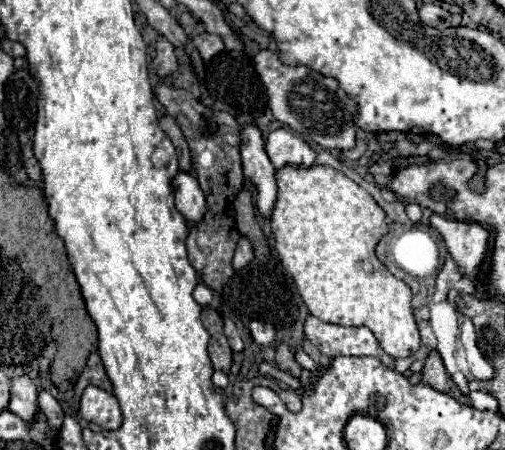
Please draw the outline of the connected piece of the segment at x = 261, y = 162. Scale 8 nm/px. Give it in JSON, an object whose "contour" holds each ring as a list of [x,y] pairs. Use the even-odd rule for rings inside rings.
{"contour":[[[246,125],[242,129],[242,151],[240,153],[242,153],[244,177],[250,179],[258,191],[256,207],[260,215],[270,217],[274,203],[276,203],[276,193],[278,193],[278,185],[274,177],[276,169],[266,155],[264,139],[256,125]]]}

